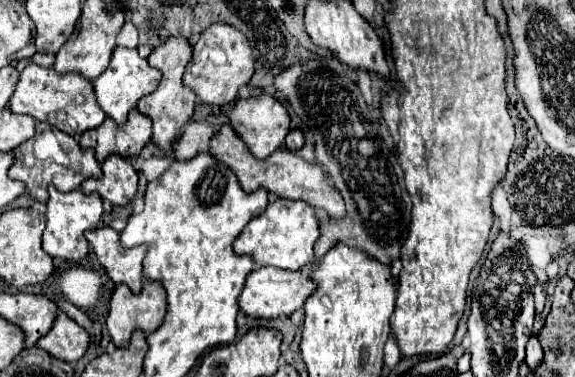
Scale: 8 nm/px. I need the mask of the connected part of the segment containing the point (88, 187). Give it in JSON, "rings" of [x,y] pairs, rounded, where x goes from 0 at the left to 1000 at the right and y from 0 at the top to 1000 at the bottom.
{"rings":[[[191,411],[177,432],[181,464],[174,475],[150,475],[143,485],[143,507],[150,517],[170,507],[181,533],[191,533],[195,544],[223,544],[237,512],[240,469],[230,432],[216,416]]]}

